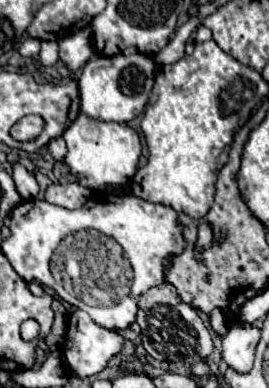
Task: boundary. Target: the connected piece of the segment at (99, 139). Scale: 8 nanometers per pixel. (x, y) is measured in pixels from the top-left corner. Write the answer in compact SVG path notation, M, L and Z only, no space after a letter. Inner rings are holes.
M80 112L78 118L68 126L68 130L62 136L68 146L68 154L64 162L82 186L96 190L108 184L112 186L126 184L138 170L138 160L142 154L140 136L136 134L136 130L132 130L126 124L102 122Z

